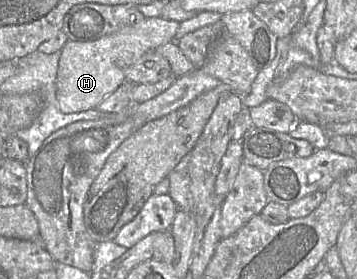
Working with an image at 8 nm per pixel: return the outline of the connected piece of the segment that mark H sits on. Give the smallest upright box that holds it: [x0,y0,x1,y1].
[56,17,180,113]

